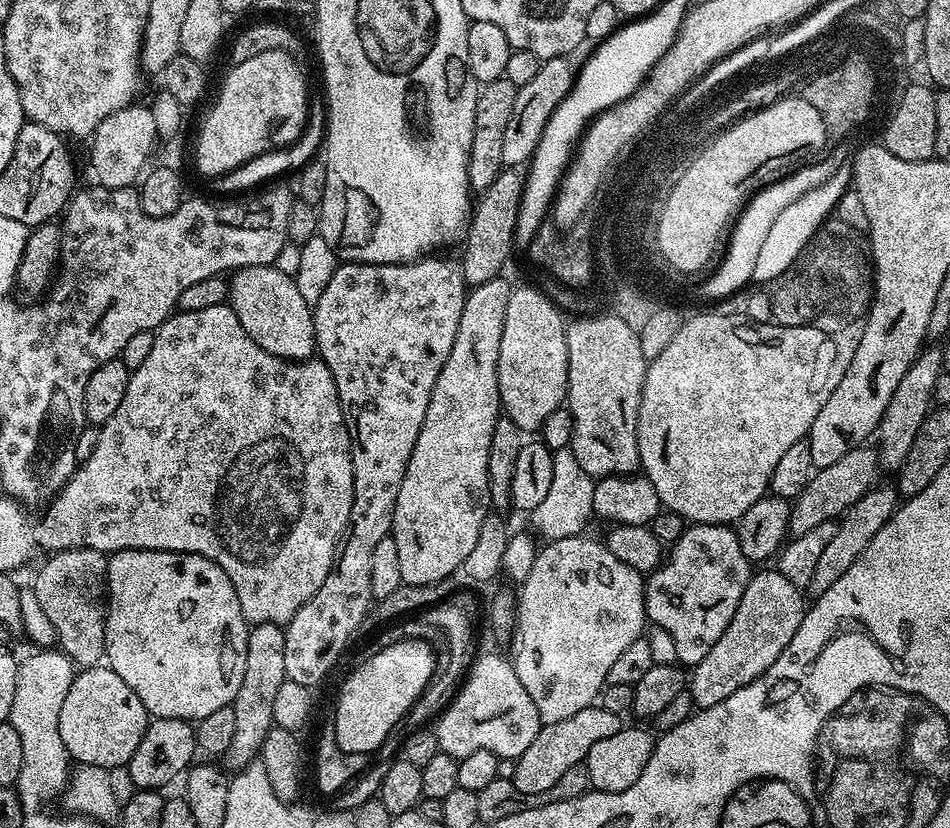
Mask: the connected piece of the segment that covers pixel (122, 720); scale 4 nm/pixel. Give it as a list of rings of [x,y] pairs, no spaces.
[[[88,666],[77,671],[70,682],[70,690],[66,698],[62,698],[62,710],[58,714],[58,734],[62,734],[62,742],[66,746],[69,757],[77,765],[93,764],[109,770],[123,769],[129,758],[138,750],[138,742],[142,742],[142,734],[150,723],[147,710],[142,706],[138,694],[118,678],[113,668],[107,666]]]

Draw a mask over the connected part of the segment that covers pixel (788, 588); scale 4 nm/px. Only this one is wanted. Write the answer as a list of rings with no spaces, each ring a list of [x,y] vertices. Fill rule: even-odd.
[[[778,570],[753,571],[742,594],[742,602],[738,602],[730,626],[726,626],[726,634],[722,634],[722,638],[710,646],[710,654],[691,669],[690,691],[697,709],[718,706],[718,702],[730,698],[734,690],[754,683],[774,666],[778,654],[790,646],[790,638],[794,638],[798,626],[802,626],[806,611],[804,596],[805,593]]]

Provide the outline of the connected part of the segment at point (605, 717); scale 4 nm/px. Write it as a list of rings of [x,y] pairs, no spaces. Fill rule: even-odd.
[[[599,706],[578,710],[578,714],[570,714],[570,718],[562,718],[562,722],[543,725],[534,742],[515,759],[518,770],[512,779],[513,786],[522,794],[542,794],[542,790],[550,790],[570,766],[583,764],[596,743],[602,742],[602,738],[610,738],[610,734],[618,734],[621,727],[621,716]]]

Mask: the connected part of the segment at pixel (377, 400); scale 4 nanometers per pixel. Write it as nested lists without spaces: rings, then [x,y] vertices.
[[[429,254],[421,256],[419,260],[412,260],[409,264],[349,264],[341,263],[336,269],[334,278],[330,278],[330,286],[322,290],[322,298],[312,308],[312,321],[314,322],[314,334],[316,335],[316,352],[319,359],[330,370],[334,378],[334,386],[338,390],[338,402],[344,415],[344,425],[348,427],[348,433],[352,439],[352,465],[354,466],[354,506],[350,506],[350,518],[344,531],[344,536],[340,540],[340,545],[336,548],[336,557],[332,563],[330,574],[326,574],[326,582],[322,582],[318,594],[310,598],[290,618],[284,628],[284,641],[286,642],[286,677],[289,680],[298,682],[302,686],[315,689],[316,684],[320,684],[328,676],[328,671],[340,660],[340,655],[344,652],[344,647],[352,640],[352,635],[361,627],[365,627],[368,614],[372,610],[373,598],[370,590],[370,569],[374,549],[382,538],[389,536],[392,530],[392,519],[394,518],[394,506],[398,498],[398,490],[402,486],[402,478],[406,474],[406,466],[410,462],[410,454],[418,442],[418,434],[422,430],[422,422],[426,418],[426,406],[430,406],[430,394],[434,390],[434,382],[438,382],[438,374],[442,366],[446,366],[446,358],[450,358],[450,350],[454,346],[454,338],[458,334],[458,318],[462,318],[462,306],[466,295],[466,285],[464,275],[459,263],[455,259],[443,260],[440,254]]]

